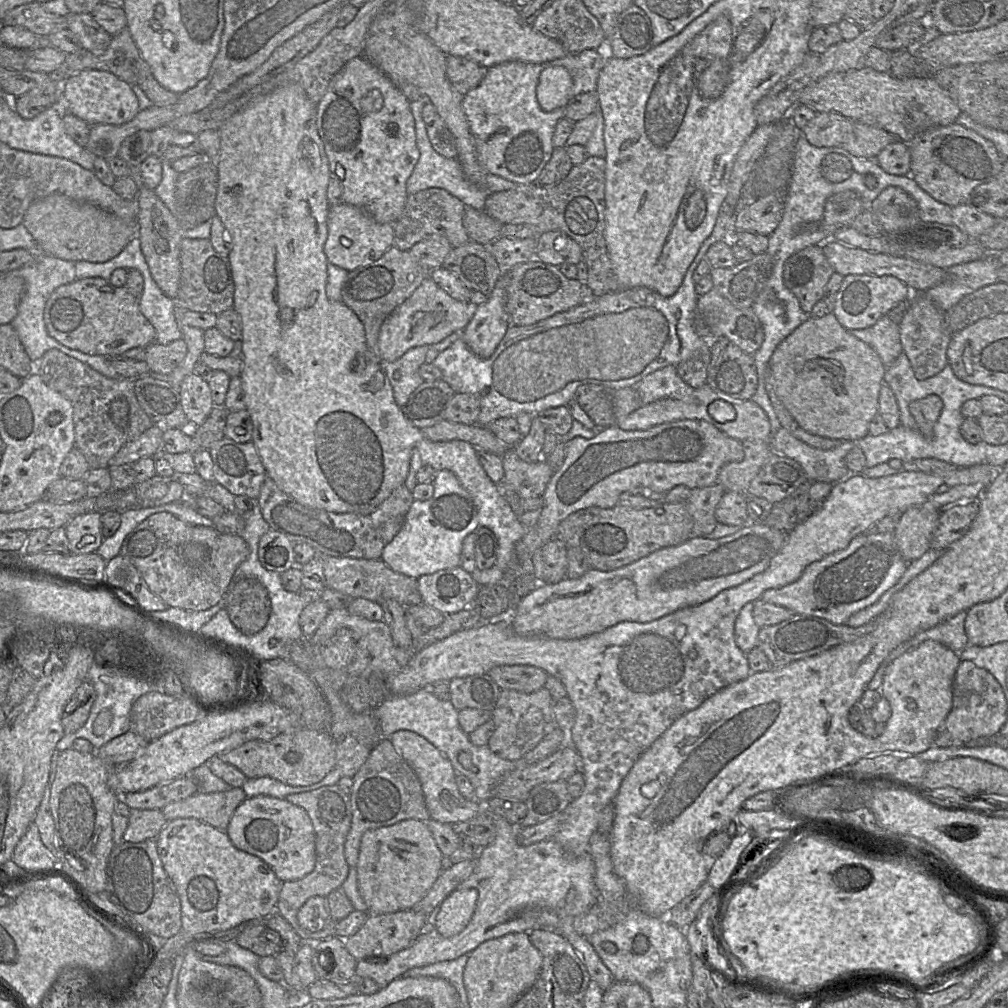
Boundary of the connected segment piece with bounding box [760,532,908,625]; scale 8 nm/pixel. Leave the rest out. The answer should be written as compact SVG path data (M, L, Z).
M894 532L860 534L849 545L808 565L799 579L780 588L766 590L763 601L783 606L794 614L823 618L843 625L854 613L875 603L902 577L908 562L901 556Z

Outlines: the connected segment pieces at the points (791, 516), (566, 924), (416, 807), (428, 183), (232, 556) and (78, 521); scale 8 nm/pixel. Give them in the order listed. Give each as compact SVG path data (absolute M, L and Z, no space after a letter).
M805 482L783 500L772 503L771 511L763 522L764 525L789 533L821 507L832 487L831 483Z
M495 814L493 822L496 828L494 840L484 848L479 848L475 871L454 890L474 888L479 893L468 925L452 937L443 937L435 927L436 916L440 911L438 905L427 916L425 929L409 947L390 955L385 963L365 959L357 961L355 977L370 978L381 988L409 969L455 960L464 954L470 954L488 940L511 933L553 930L563 936L579 953L591 980L603 991L609 989L615 982L612 973L586 937L578 934L573 927L576 917L585 914L599 902L594 862L590 854L570 855L554 839L524 846L518 842L517 827Z
M382 738L373 746L369 757L352 780L351 827L344 843L344 855L349 867L357 865L361 838L367 830L391 826L406 819L417 819L423 822L430 819L417 775L389 738Z
M420 100L410 102L410 109L415 122L416 144L419 149L419 159L406 182L406 191L408 195L417 193L428 188L442 188L458 198L466 207L472 207L477 210L485 209L485 201L489 192L470 182L456 158L445 158L438 154L432 147L425 123L422 118L422 109L424 103Z
M169 512L153 514L126 536L120 554L131 561L149 589L169 607L203 611L221 601L236 569L249 556L249 548L241 536L219 534L208 567L193 570L182 559L182 548L190 540L193 526L197 525L186 524Z
M87 513L74 517L65 526L71 554L94 553L102 544L101 513Z

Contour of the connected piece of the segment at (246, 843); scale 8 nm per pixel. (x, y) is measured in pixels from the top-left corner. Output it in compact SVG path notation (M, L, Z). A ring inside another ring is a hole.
M246 798L234 811L226 833L233 845L263 860L282 881L295 881L315 867L315 832L307 812L285 798Z

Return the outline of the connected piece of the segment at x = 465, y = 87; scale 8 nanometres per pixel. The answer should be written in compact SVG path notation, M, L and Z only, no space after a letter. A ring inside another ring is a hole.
M447 56L446 75L453 88L462 95L476 87L487 73L486 67L458 56Z

